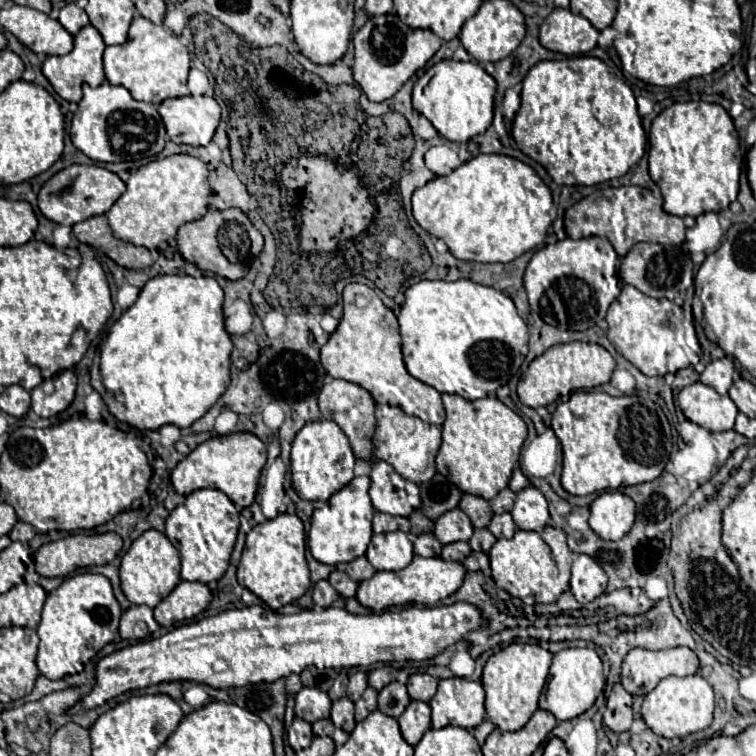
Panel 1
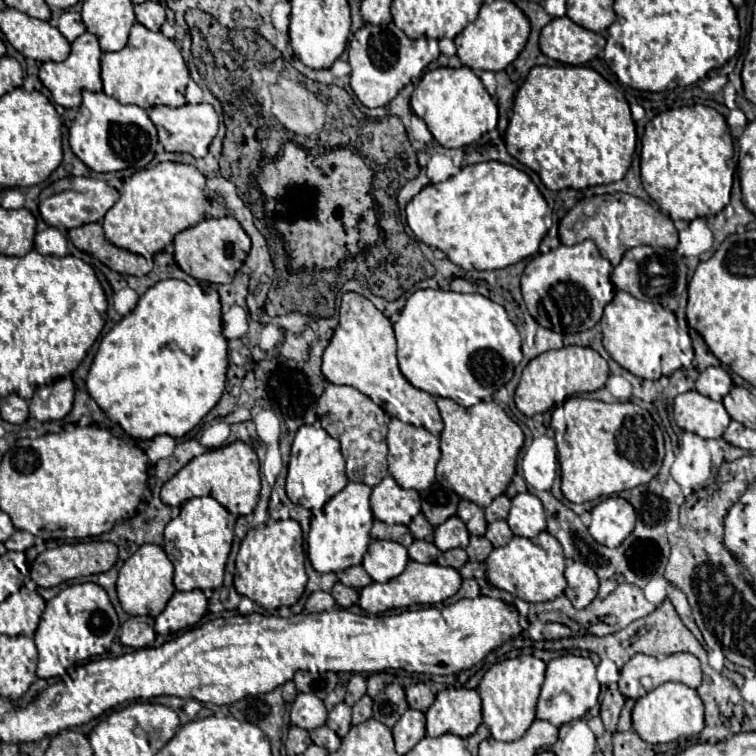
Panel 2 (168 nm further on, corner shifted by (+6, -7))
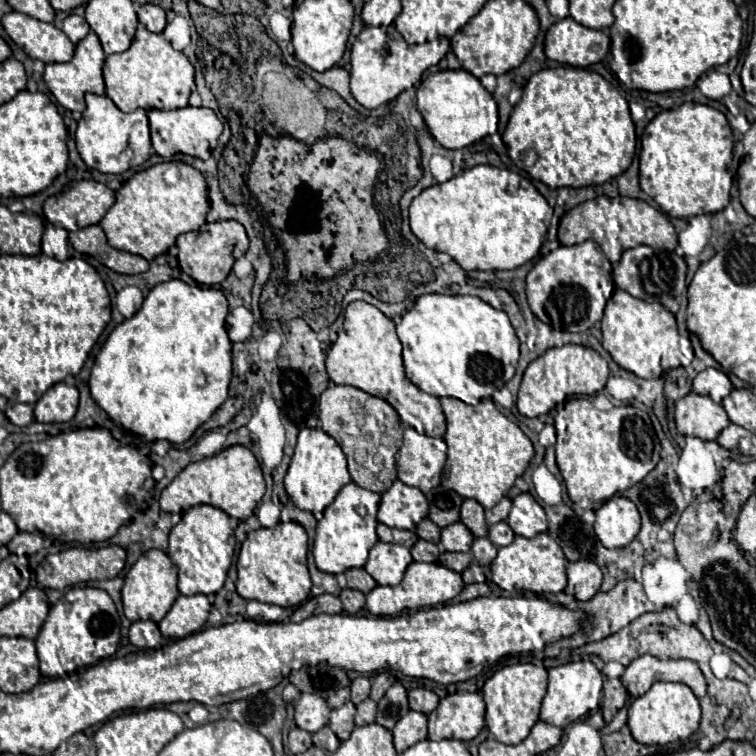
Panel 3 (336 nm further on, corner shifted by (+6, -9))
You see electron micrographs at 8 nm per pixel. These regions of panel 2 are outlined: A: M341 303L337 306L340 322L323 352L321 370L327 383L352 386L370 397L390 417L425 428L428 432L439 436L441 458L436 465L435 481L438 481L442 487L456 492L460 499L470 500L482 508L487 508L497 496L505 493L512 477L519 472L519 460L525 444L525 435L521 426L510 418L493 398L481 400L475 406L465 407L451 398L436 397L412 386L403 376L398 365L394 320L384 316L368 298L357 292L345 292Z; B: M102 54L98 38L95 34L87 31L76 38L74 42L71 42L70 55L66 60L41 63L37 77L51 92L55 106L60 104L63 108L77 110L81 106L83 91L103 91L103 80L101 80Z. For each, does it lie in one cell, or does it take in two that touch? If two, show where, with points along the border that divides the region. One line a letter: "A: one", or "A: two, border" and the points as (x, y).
A: two, border (437, 397), (435, 403), (443, 423), (439, 435)
B: one

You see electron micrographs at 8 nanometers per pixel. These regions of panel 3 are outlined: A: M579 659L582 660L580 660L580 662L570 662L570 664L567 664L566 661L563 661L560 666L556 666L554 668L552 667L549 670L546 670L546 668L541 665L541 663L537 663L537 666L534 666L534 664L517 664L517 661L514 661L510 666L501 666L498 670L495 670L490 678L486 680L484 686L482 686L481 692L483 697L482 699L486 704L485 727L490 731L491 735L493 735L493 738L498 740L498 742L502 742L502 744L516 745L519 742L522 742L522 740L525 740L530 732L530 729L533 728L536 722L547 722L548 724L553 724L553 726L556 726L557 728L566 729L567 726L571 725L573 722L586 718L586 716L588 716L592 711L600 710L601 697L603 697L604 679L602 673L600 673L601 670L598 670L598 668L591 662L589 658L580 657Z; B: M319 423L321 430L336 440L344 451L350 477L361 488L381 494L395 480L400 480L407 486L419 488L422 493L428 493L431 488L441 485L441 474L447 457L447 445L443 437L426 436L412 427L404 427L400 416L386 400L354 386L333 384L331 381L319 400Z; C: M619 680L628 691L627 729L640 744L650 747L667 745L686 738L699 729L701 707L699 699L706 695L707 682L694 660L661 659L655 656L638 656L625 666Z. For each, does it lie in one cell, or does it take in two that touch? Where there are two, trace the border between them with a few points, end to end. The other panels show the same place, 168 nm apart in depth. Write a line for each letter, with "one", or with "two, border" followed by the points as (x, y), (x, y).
A: two, border (547, 670), (546, 689), (541, 699), (538, 713), (539, 720)
B: two, border (405, 427), (402, 430), (401, 443), (394, 454), (397, 479)
C: two, border (698, 699), (684, 683), (659, 680), (655, 681), (641, 695), (630, 700)

